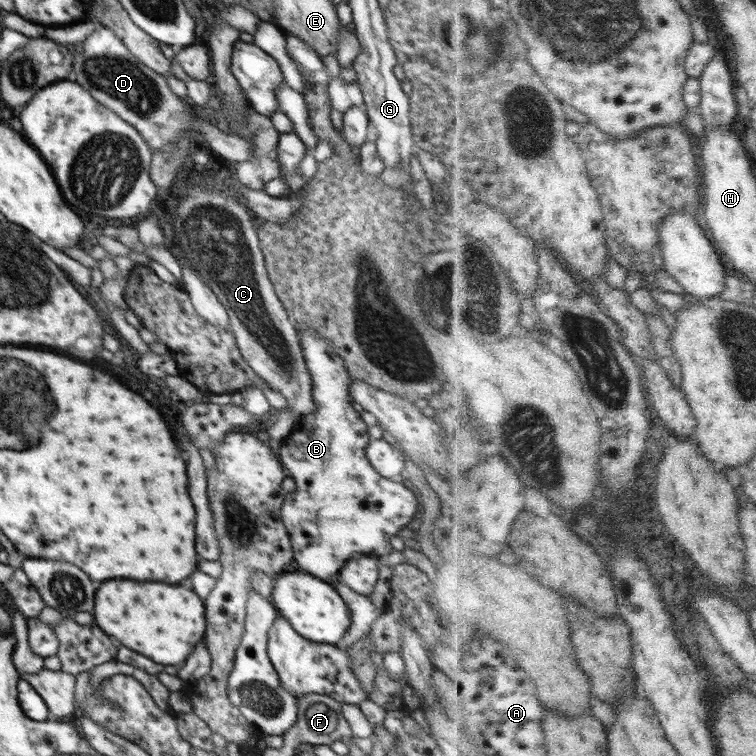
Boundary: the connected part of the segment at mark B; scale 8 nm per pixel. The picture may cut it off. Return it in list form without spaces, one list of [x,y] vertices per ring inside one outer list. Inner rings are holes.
[[[304,327],[300,339],[305,363],[310,371],[312,400],[315,404],[315,411],[306,416],[305,421],[300,421],[296,424],[294,435],[291,438],[284,439],[281,443],[275,444],[276,454],[285,470],[286,476],[292,478],[296,483],[296,491],[285,495],[285,501],[281,508],[281,519],[284,521],[286,532],[288,532],[288,538],[290,538],[294,556],[294,566],[301,572],[308,573],[319,580],[332,584],[331,582],[336,580],[336,576],[340,575],[340,570],[347,564],[350,558],[361,554],[370,554],[372,551],[375,551],[376,555],[381,558],[390,555],[393,550],[390,545],[390,538],[392,538],[392,536],[397,536],[400,530],[406,527],[406,524],[412,522],[412,518],[414,518],[416,512],[418,512],[419,502],[416,499],[415,490],[410,488],[408,484],[402,482],[401,479],[393,480],[384,478],[374,470],[374,467],[367,459],[365,448],[371,441],[369,437],[369,428],[362,420],[361,414],[352,407],[354,400],[349,393],[349,386],[353,381],[351,377],[354,373],[349,370],[348,364],[346,364],[343,358],[333,349],[331,340],[324,338],[324,336],[320,336],[320,333],[316,332],[312,327]]]

